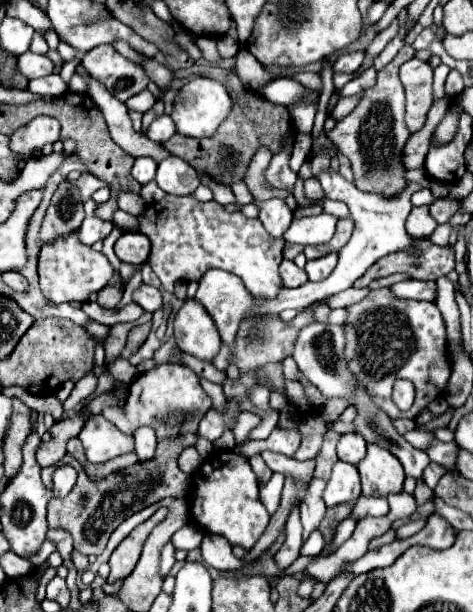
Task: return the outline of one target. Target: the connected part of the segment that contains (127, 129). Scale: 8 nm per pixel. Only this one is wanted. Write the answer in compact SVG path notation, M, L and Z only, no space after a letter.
M90 80L90 96L92 96L94 104L100 108L100 112L104 114L112 140L126 154L130 154L134 158L150 156L156 162L172 156L172 154L168 154L168 150L162 148L162 144L156 144L150 138L134 132L132 122L128 118L128 108L120 100L116 100L100 82Z

